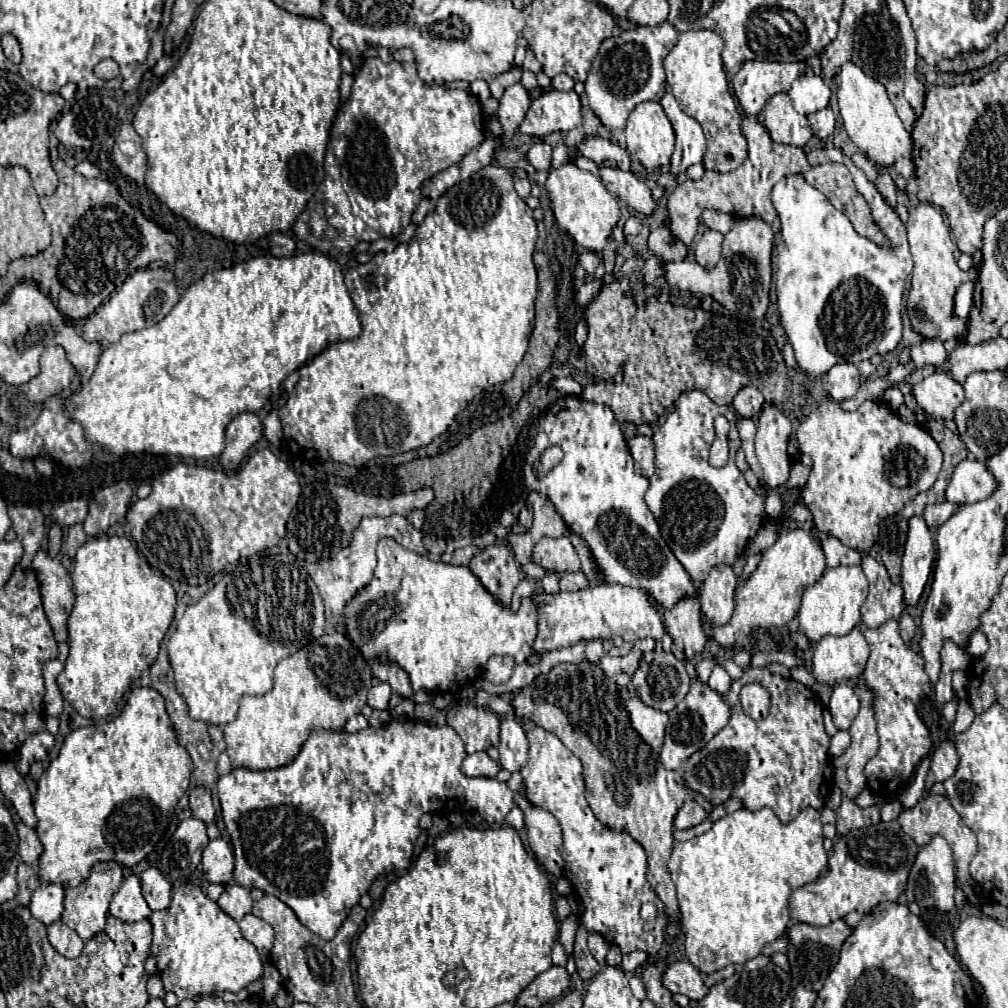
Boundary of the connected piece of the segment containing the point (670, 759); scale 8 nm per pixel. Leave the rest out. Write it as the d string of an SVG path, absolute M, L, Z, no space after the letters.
M694 682L686 698L670 712L670 722L666 726L666 738L660 752L660 760L668 770L678 770L694 752L698 752L710 738L722 730L730 720L730 706L724 696L714 692L704 682Z

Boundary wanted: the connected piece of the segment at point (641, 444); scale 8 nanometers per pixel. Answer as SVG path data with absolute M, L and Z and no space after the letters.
M638 434L628 442L628 448L630 448L634 462L640 464L642 476L650 478L654 474L654 444L652 444L652 438Z

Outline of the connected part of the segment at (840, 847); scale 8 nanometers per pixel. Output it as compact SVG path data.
M896 820L864 826L838 836L834 846L828 850L826 874L790 894L790 916L796 922L828 926L852 910L868 914L880 902L898 900L906 888L906 878L914 864L916 852L916 842L902 832Z

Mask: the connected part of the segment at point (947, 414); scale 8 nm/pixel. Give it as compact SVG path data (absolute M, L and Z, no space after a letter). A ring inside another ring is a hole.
M934 372L914 386L914 398L926 414L952 420L954 410L964 402L964 388L950 374Z

